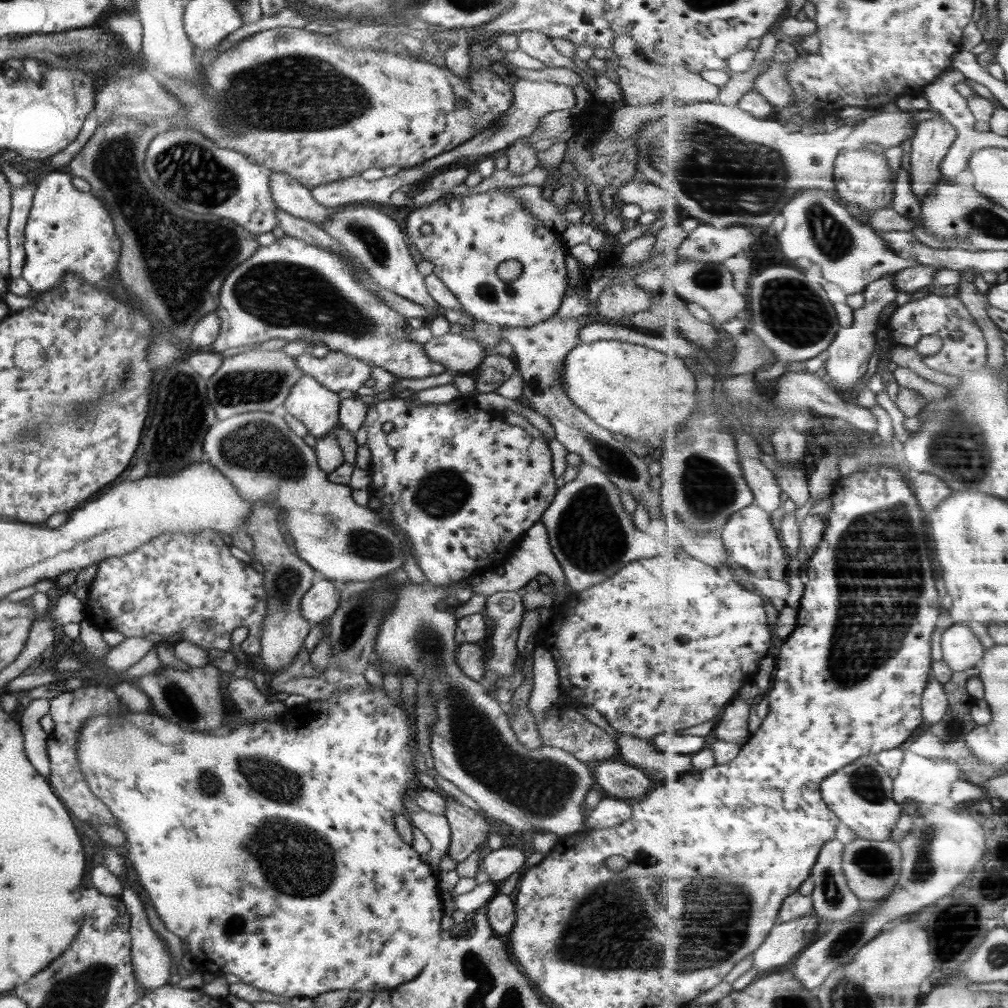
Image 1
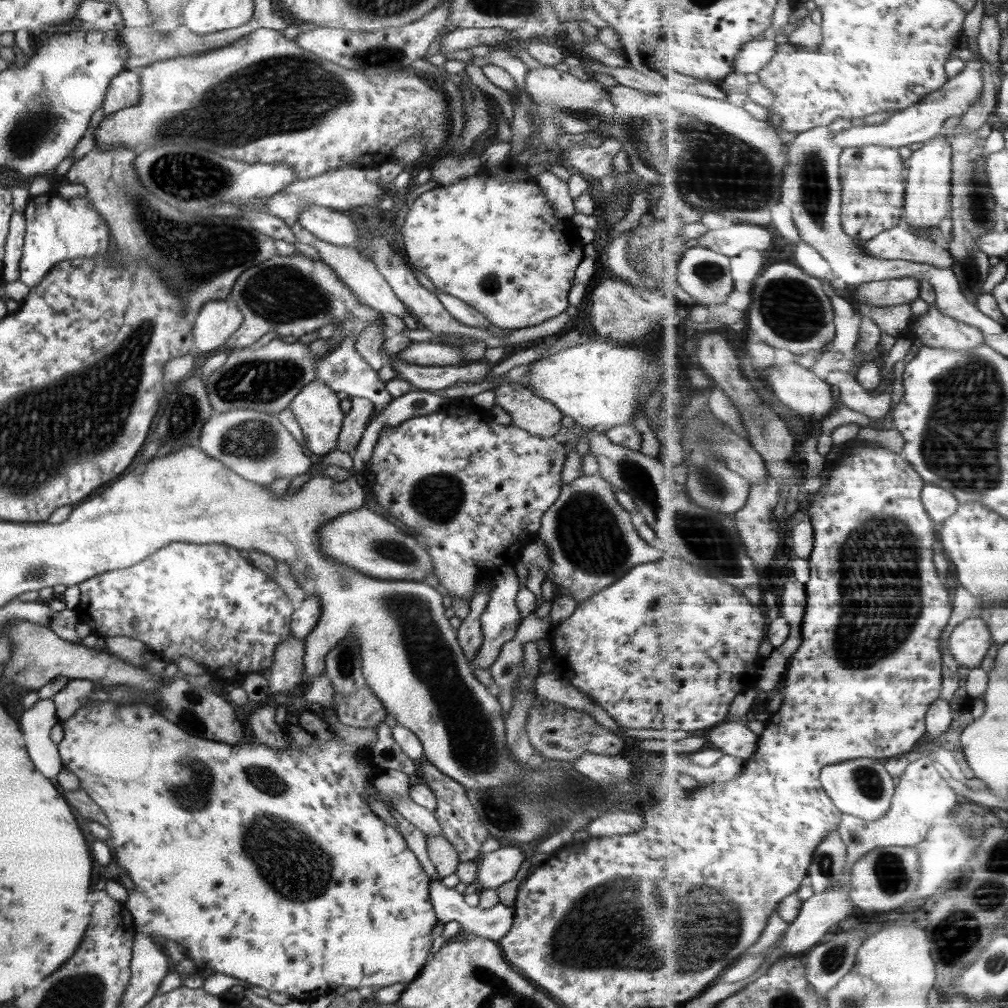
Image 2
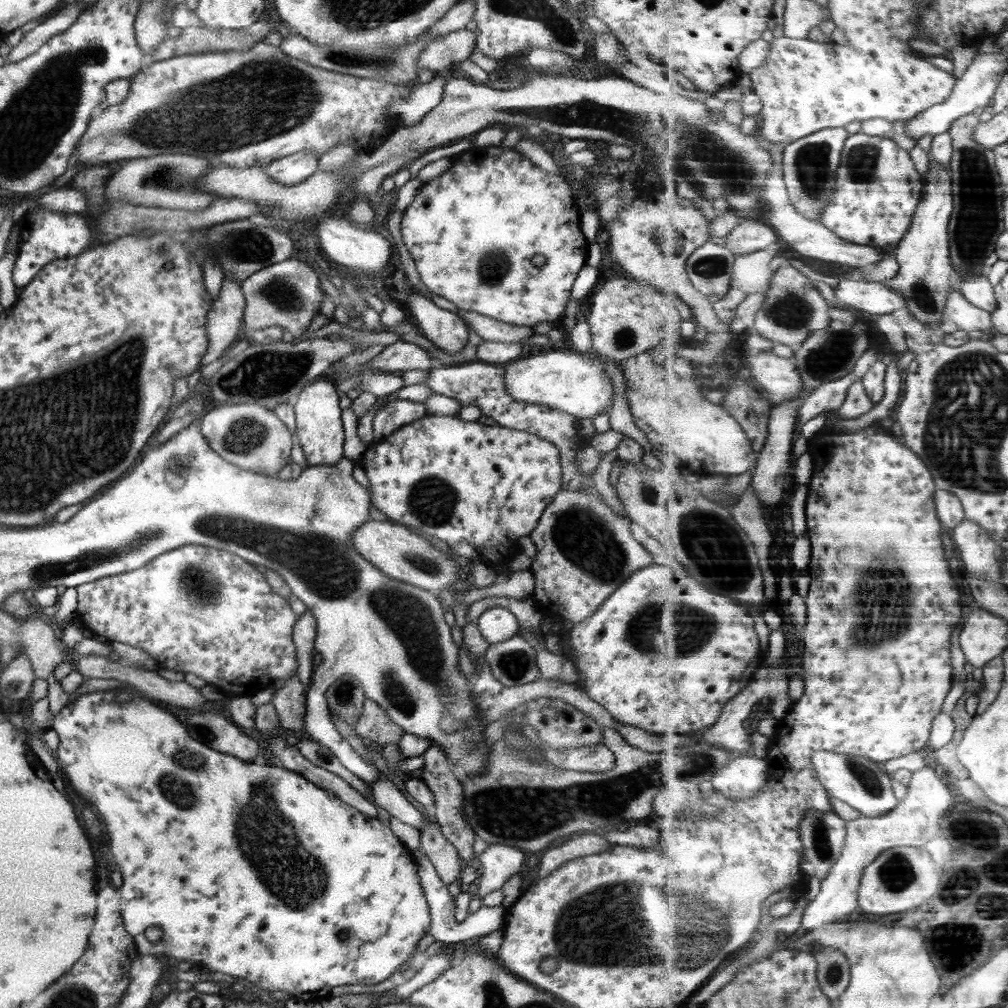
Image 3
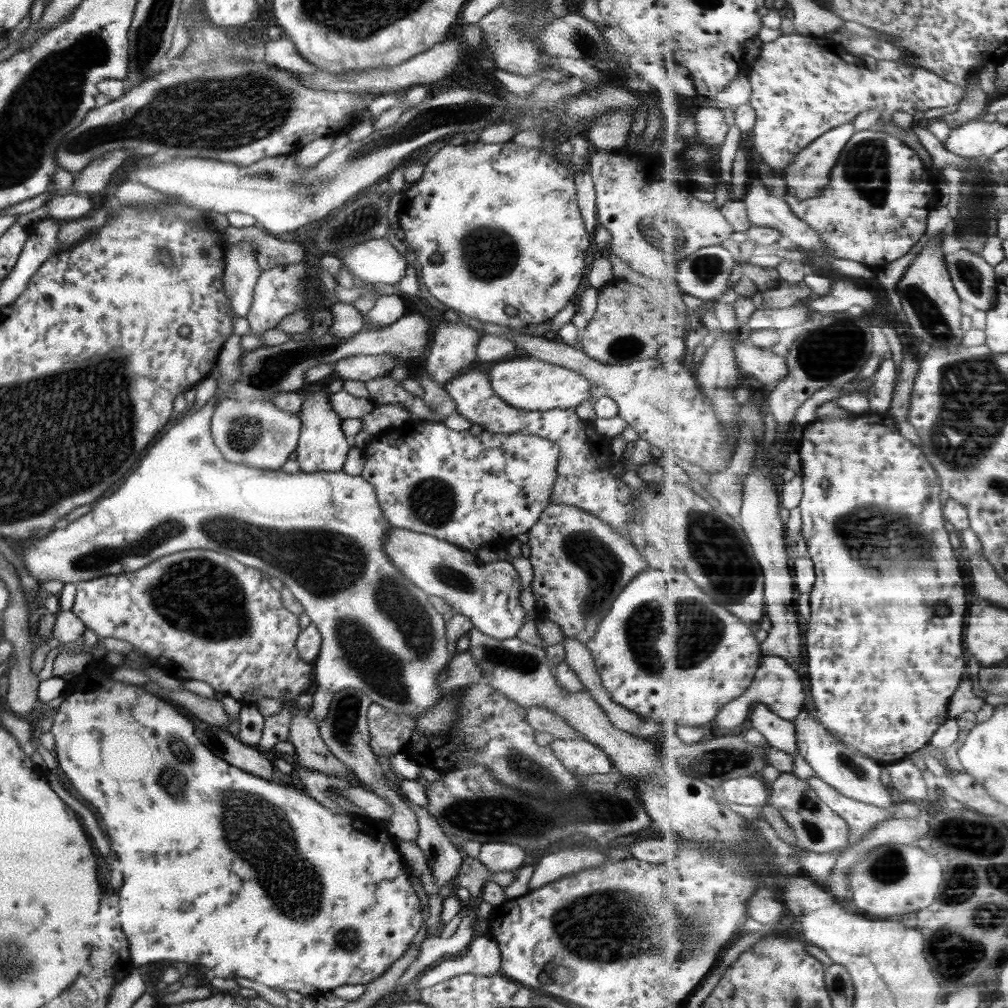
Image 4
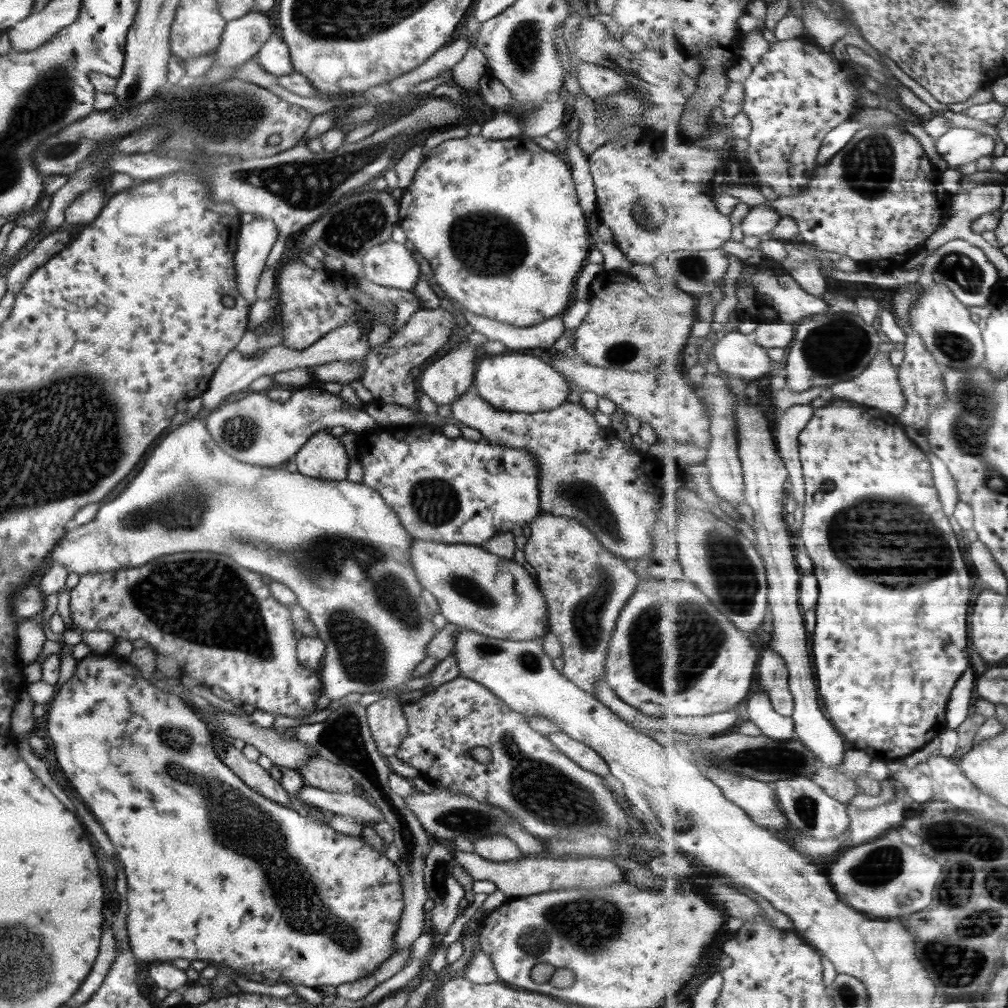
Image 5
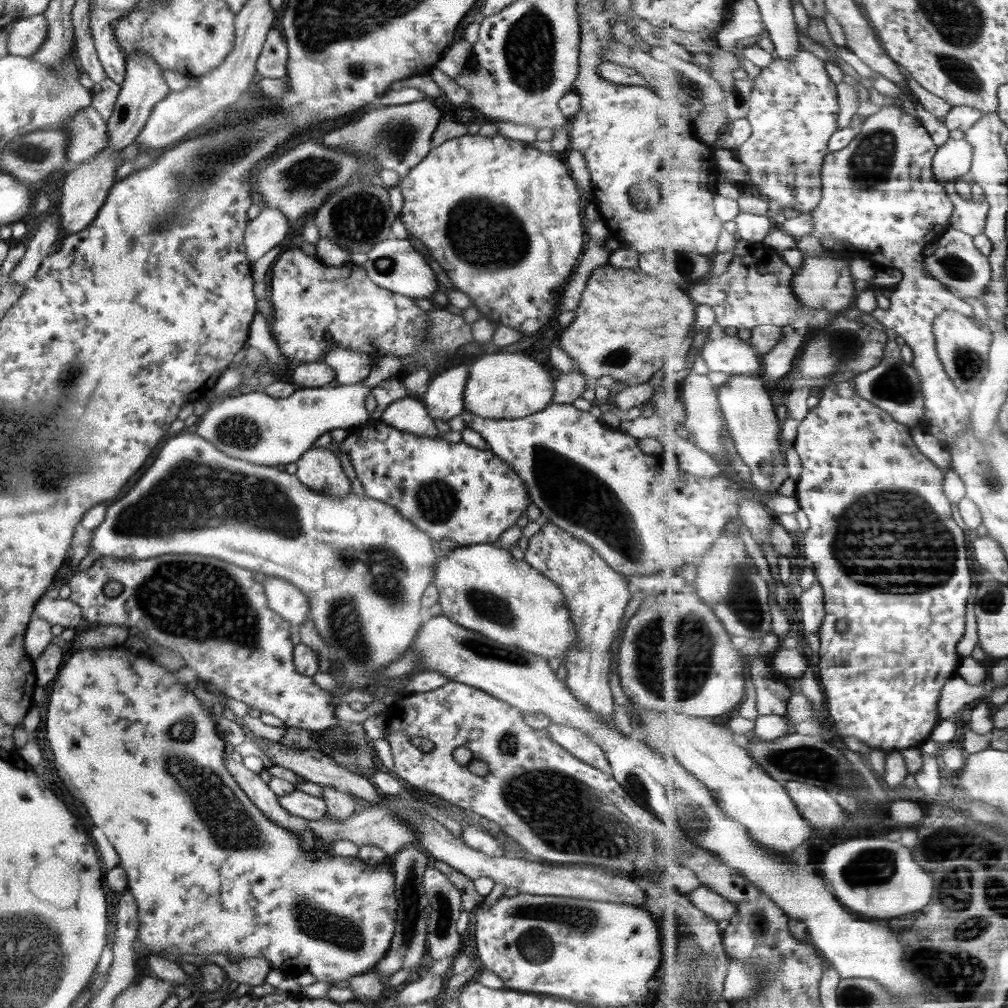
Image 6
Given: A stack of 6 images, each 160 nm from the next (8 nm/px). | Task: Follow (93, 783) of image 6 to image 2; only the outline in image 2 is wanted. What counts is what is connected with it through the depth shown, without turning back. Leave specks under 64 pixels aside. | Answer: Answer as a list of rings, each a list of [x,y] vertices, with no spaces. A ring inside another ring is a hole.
[[[105,697],[78,708],[68,720],[60,723],[63,739],[57,745],[62,764],[78,777],[79,786],[100,806],[102,812],[106,812],[112,838],[112,844],[108,846],[134,882],[134,890],[126,900],[126,910],[132,914],[135,932],[152,936],[159,943],[177,941],[185,948],[186,958],[193,960],[198,970],[214,968],[216,972],[266,988],[270,993],[282,992],[294,999],[344,989],[369,992],[372,986],[380,988],[409,983],[421,974],[431,951],[433,939],[430,935],[438,923],[429,895],[431,878],[424,872],[414,852],[407,847],[404,837],[396,828],[380,820],[367,803],[366,796],[381,797],[372,782],[382,770],[371,762],[370,750],[348,744],[337,734],[332,740],[313,736],[314,743],[312,741],[310,747],[291,745],[286,751],[268,748],[256,738],[243,739],[238,744],[224,744],[190,736],[148,705],[121,705]]]

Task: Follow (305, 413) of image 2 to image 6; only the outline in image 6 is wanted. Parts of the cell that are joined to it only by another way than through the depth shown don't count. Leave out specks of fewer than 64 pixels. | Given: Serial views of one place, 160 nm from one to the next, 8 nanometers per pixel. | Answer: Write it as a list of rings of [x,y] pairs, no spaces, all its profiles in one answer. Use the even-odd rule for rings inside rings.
[[[312,446],[295,463],[295,475],[308,488],[328,496],[346,496],[351,491],[340,459],[328,447]]]

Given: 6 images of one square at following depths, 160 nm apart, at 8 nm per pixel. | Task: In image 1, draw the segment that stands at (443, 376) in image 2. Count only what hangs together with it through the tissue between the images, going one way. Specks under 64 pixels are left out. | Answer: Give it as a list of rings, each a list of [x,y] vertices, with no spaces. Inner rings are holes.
[[[290,237],[276,238],[269,246],[260,246],[248,259],[239,264],[224,279],[220,287],[220,305],[215,310],[221,320],[221,327],[210,350],[222,353],[228,348],[260,344],[273,338],[282,338],[288,342],[318,342],[326,344],[330,351],[345,352],[346,355],[358,358],[367,365],[384,368],[397,378],[426,378],[447,371],[439,362],[427,357],[423,344],[408,339],[404,327],[408,325],[406,317],[386,305],[378,293],[366,289],[355,272],[355,261],[346,254],[337,254],[306,244],[304,240]]]

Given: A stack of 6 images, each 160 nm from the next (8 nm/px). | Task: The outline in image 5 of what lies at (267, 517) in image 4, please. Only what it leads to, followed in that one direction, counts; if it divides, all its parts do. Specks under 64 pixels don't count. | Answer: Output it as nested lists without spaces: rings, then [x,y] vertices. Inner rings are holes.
[[[353,320],[345,322],[342,326],[335,328],[332,332],[325,334],[320,340],[317,340],[312,346],[301,351],[292,350],[282,343],[270,346],[259,354],[254,356],[245,356],[236,349],[227,354],[227,357],[218,365],[210,379],[208,388],[202,394],[203,406],[200,410],[202,418],[194,418],[188,424],[182,424],[180,428],[172,430],[166,438],[162,438],[160,443],[152,450],[150,457],[146,460],[146,464],[142,466],[140,474],[132,479],[129,485],[124,489],[116,499],[99,506],[97,515],[88,523],[72,528],[64,533],[64,536],[56,543],[51,552],[53,561],[59,562],[66,567],[69,573],[85,575],[89,572],[106,572],[118,571],[126,567],[139,567],[149,563],[151,560],[157,559],[159,556],[168,554],[176,554],[178,552],[213,552],[219,555],[226,555],[232,558],[240,566],[262,574],[266,580],[276,581],[285,584],[296,595],[297,603],[309,614],[310,620],[316,627],[318,638],[324,642],[325,652],[321,666],[318,670],[319,678],[323,686],[322,696],[328,696],[328,700],[335,701],[345,698],[347,695],[358,692],[362,695],[372,693],[387,692],[388,697],[392,699],[398,698],[404,691],[394,692],[396,688],[400,688],[405,682],[412,679],[412,673],[426,657],[428,651],[426,646],[428,642],[434,638],[434,623],[432,623],[432,611],[422,598],[423,586],[420,584],[416,576],[414,567],[411,563],[410,547],[413,543],[413,537],[406,532],[402,526],[400,519],[391,509],[385,500],[373,488],[368,488],[363,482],[351,483],[348,480],[324,480],[322,478],[314,478],[312,476],[304,476],[299,472],[289,472],[286,469],[278,470],[274,467],[258,466],[240,462],[232,456],[228,456],[216,442],[212,439],[205,425],[205,415],[217,409],[222,400],[233,392],[240,392],[244,388],[248,388],[262,375],[276,374],[285,370],[294,370],[298,367],[313,368],[328,362],[339,360],[355,360],[355,362],[363,362],[369,353],[367,332]]]

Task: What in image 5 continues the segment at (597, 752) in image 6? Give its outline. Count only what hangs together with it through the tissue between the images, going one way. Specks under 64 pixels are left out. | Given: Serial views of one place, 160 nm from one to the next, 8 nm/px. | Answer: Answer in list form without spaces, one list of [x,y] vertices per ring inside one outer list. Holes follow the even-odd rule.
[[[562,731],[550,733],[546,735],[546,738],[563,755],[566,755],[570,760],[578,764],[580,768],[584,768],[586,771],[598,774],[598,776],[604,778],[610,775],[606,761],[595,750],[586,746],[586,744],[570,738],[570,736]]]

